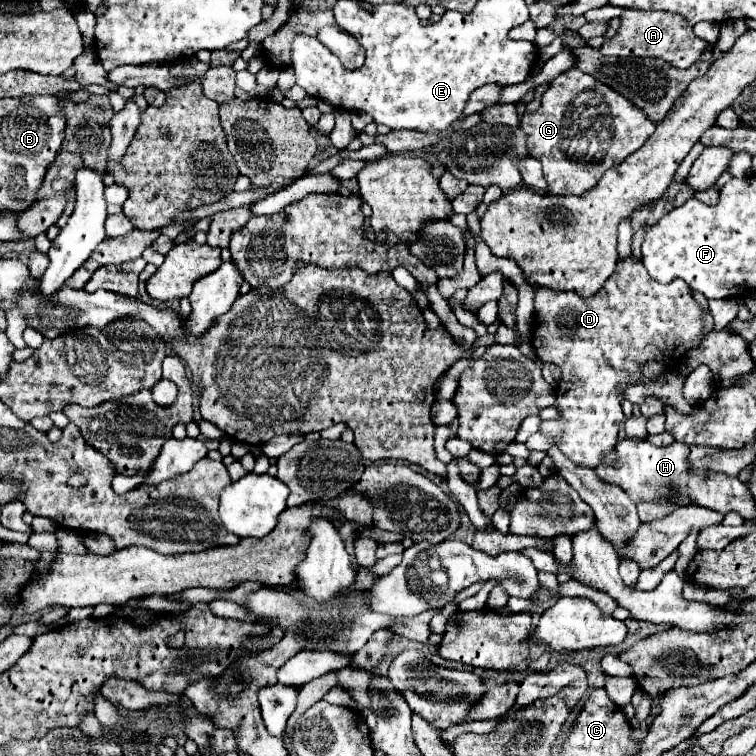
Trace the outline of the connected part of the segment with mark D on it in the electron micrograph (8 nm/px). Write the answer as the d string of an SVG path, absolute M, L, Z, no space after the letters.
M630 255L630 257L626 257L626 259L618 259L616 271L608 277L608 281L602 285L602 289L600 289L596 295L592 295L592 299L586 299L586 297L582 297L582 295L578 295L578 293L572 293L572 291L560 291L560 293L558 293L558 291L548 289L548 287L538 287L538 289L534 289L534 317L536 317L538 327L536 327L536 333L532 333L532 347L534 347L534 351L536 351L536 355L538 355L540 361L554 363L554 365L558 365L558 367L562 369L562 385L566 387L566 389L556 389L556 407L558 407L558 411L560 411L560 417L558 417L556 421L542 421L540 431L542 431L544 435L562 435L562 441L558 443L558 449L560 449L570 461L574 461L576 465L592 467L592 469L594 469L596 465L600 465L600 461L604 459L604 455L610 453L610 451L614 449L616 441L618 441L618 431L620 431L620 425L622 425L622 421L624 421L624 413L622 413L622 407L620 407L622 387L628 385L628 383L632 383L632 379L630 379L626 373L638 373L640 367L642 367L644 363L648 363L648 361L664 361L668 367L678 367L678 365L672 365L672 363L676 361L676 355L678 355L678 361L682 361L682 359L684 359L684 353L686 353L690 347L696 347L696 345L698 345L700 333L708 333L708 329L712 329L712 317L710 317L710 315L704 317L700 305L698 305L698 303L694 301L694 297L692 297L692 291L688 289L688 285L684 285L682 279L674 279L674 281L670 281L670 283L666 283L666 285L664 285L664 283L658 283L656 279L652 279L652 277L648 275L648 271L644 269L644 265L642 265L634 255Z

